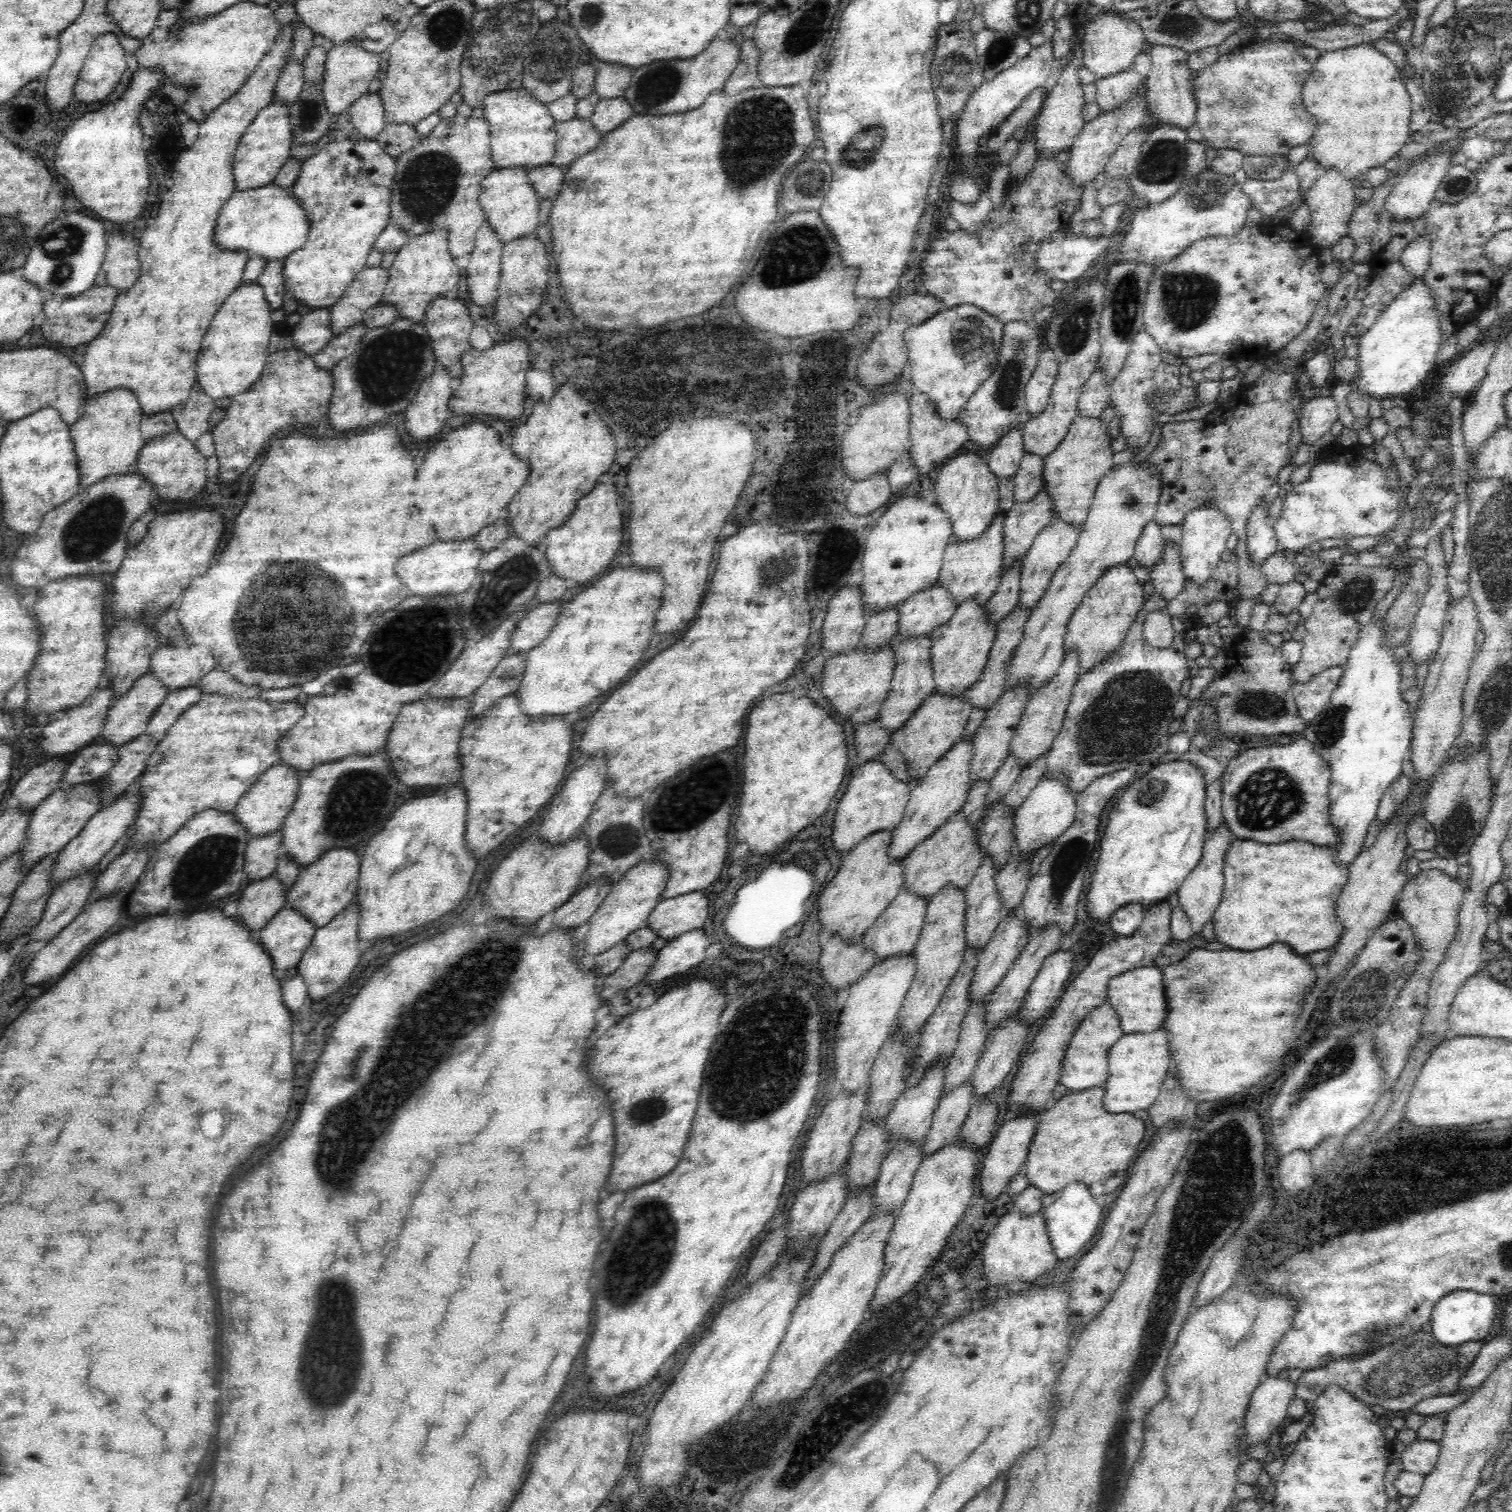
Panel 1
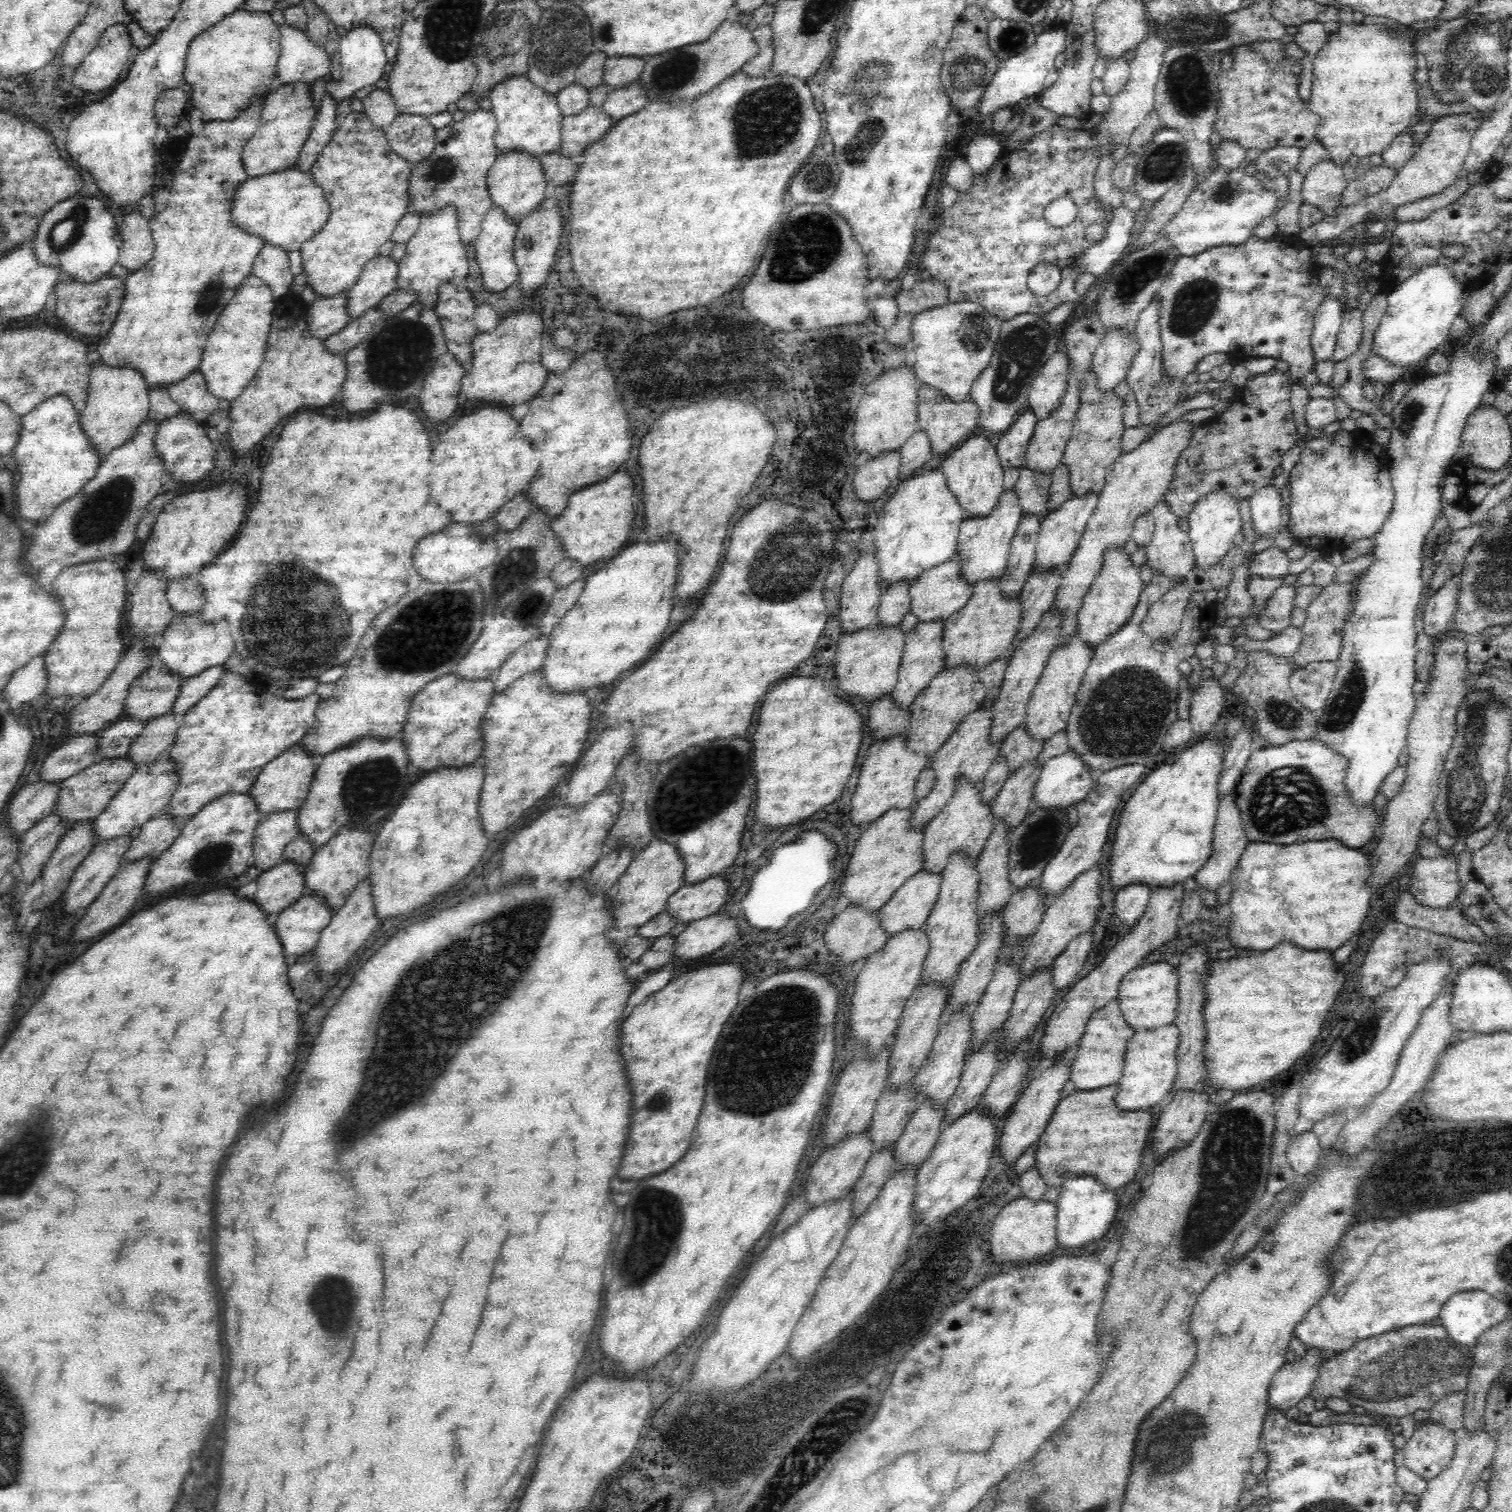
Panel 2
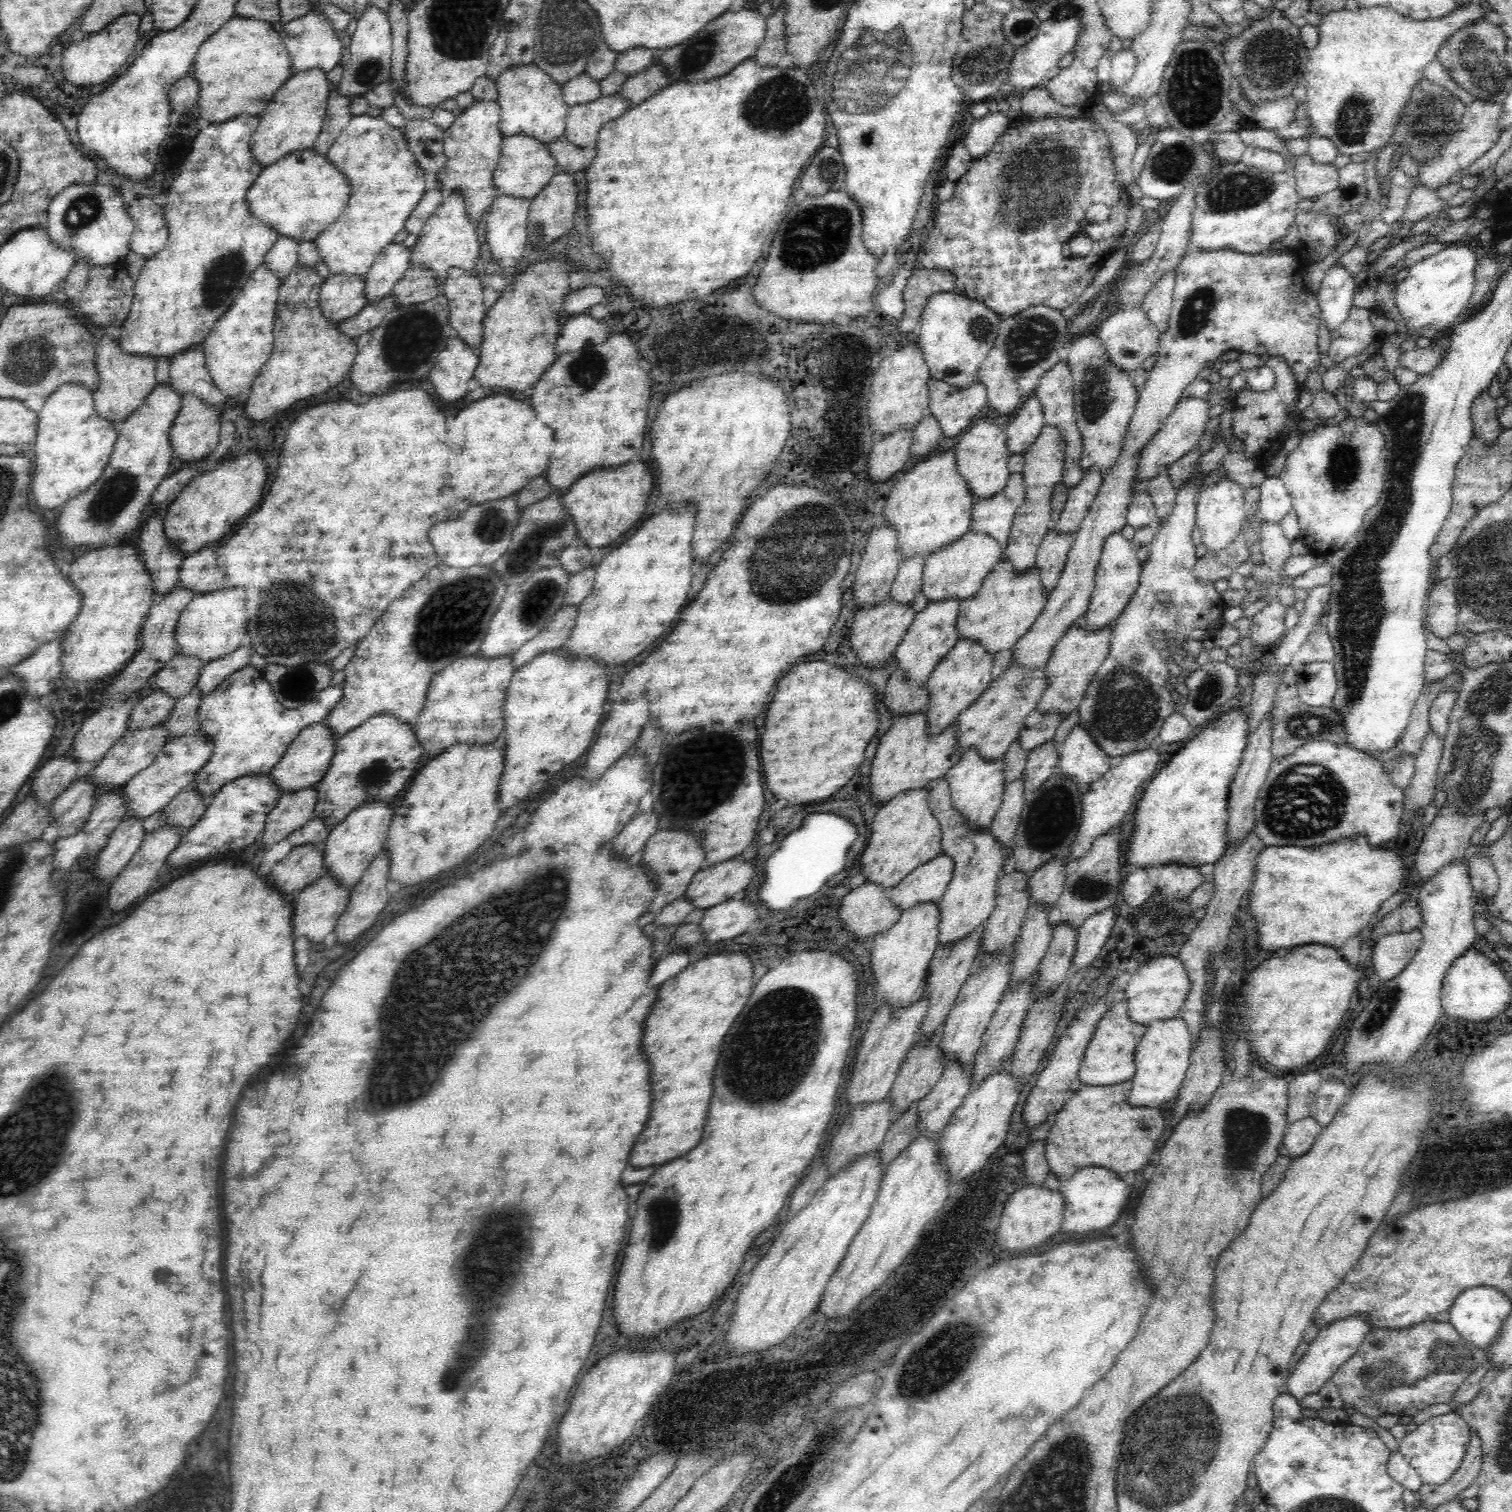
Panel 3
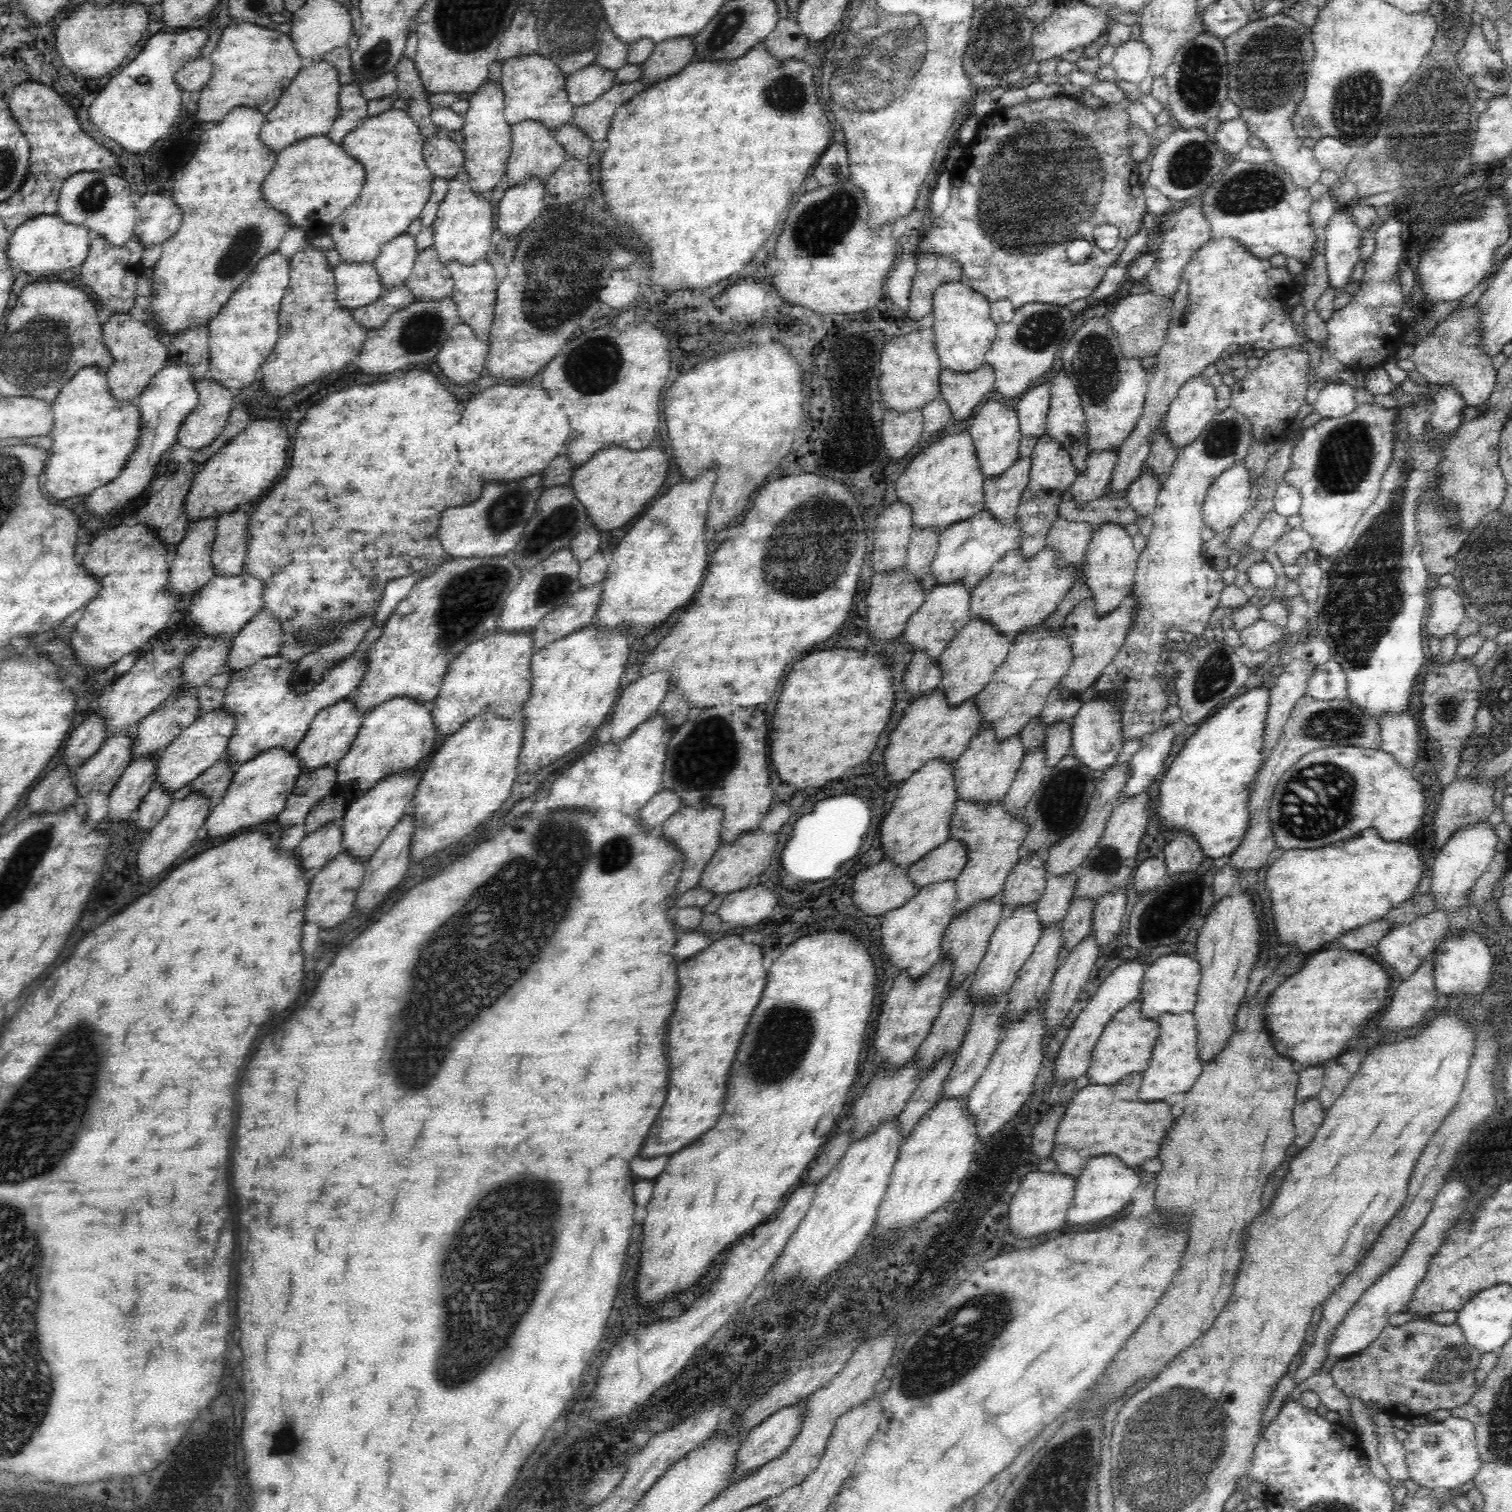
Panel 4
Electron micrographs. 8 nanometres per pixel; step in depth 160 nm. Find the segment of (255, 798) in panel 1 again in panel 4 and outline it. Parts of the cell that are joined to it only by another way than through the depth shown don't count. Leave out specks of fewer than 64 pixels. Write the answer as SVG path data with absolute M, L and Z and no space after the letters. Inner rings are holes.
M351 697L338 700L334 704L323 708L312 721L308 732L294 749L295 756L299 758L301 770L312 771L324 764L339 761L348 751L361 727L361 720L367 712L361 712L355 708Z

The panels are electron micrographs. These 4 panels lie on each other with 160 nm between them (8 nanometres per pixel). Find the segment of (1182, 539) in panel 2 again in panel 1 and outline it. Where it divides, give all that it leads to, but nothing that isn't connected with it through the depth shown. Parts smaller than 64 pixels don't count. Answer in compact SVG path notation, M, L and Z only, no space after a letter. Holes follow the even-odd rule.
M1164 538L1160 560L1150 566L1150 576L1156 593L1164 600L1172 600L1186 587L1187 580L1181 566L1180 545Z

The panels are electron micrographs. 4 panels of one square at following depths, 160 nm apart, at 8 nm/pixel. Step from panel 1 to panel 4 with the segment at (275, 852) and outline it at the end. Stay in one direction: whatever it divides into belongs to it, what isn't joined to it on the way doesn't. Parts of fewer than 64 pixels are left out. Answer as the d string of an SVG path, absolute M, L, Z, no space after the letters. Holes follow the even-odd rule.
M336 761L312 771L304 771L296 781L295 789L287 798L284 810L277 814L277 824L282 829L304 822L312 804L334 791L336 784Z

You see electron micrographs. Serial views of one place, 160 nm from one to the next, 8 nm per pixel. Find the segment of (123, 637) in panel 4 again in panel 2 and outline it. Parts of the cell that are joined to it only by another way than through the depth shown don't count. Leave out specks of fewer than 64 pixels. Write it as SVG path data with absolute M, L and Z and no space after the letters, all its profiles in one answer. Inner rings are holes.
M90 560L65 568L51 584L64 610L64 622L56 640L45 652L46 696L85 696L96 692L114 672L126 652L121 639L121 620L127 611L124 565L108 560Z

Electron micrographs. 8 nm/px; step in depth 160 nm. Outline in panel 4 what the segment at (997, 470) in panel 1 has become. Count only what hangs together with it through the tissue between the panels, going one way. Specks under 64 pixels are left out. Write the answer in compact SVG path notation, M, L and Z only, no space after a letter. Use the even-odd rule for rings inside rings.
M1045 382L1024 393L1017 401L1017 413L1023 436L1042 436L1047 427L1051 384Z

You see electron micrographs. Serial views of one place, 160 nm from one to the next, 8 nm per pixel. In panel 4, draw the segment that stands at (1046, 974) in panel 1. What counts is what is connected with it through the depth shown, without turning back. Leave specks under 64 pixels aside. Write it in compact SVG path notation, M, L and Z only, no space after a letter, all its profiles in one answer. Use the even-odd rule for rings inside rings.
M1112 888L1097 900L1092 916L1092 931L1098 946L1106 946L1122 935L1126 908L1126 888Z

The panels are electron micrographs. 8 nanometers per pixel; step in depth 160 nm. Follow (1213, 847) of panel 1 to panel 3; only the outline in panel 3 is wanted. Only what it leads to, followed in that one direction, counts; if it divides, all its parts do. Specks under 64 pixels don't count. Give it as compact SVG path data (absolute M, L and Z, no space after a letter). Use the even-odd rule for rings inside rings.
M1271 708L1264 714L1264 718L1258 720L1256 731L1250 733L1248 744L1243 752L1242 762L1235 772L1234 780L1230 785L1230 794L1228 797L1227 811L1227 842L1229 846L1234 846L1238 840L1242 840L1246 836L1246 832L1250 832L1255 827L1256 818L1252 814L1254 804L1258 798L1261 786L1265 783L1273 756L1271 753L1272 743L1272 724L1271 724Z

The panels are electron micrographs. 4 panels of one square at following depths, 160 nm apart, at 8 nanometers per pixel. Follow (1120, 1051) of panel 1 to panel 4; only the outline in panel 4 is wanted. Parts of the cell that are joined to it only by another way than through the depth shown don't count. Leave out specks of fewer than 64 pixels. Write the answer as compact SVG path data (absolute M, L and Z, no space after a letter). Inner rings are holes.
M1193 1011L1165 1013L1156 1019L1159 1022L1159 1037L1153 1046L1152 1062L1144 1072L1144 1080L1138 1092L1140 1100L1144 1102L1156 1102L1164 1100L1170 1094L1188 1092L1204 1067L1197 1054L1197 1026Z

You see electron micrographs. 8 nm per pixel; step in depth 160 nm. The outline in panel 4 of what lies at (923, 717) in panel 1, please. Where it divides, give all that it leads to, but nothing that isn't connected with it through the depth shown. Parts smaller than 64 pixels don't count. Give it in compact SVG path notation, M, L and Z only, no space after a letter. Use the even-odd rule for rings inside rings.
M970 617L938 658L942 676L940 687L945 692L945 700L949 706L956 707L984 690L993 672L1006 660L1011 639L1001 634L993 624Z

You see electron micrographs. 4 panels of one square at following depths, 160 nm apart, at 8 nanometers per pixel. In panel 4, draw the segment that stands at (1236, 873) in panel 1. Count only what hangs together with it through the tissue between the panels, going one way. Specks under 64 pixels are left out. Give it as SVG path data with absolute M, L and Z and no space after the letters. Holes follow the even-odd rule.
M1375 828L1363 830L1350 840L1336 842L1316 850L1292 850L1274 862L1266 876L1266 886L1274 904L1274 920L1280 942L1294 942L1303 953L1319 951L1342 935L1360 926L1381 920L1390 909L1399 911L1416 894L1415 889L1426 873L1414 846L1400 846L1380 840Z

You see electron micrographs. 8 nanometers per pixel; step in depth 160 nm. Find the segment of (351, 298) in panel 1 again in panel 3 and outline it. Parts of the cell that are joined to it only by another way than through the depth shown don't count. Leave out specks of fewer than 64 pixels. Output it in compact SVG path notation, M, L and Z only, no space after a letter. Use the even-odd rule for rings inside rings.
M391 243L376 257L374 264L364 275L364 295L368 302L376 302L392 292L396 283L409 269L411 250L403 243Z

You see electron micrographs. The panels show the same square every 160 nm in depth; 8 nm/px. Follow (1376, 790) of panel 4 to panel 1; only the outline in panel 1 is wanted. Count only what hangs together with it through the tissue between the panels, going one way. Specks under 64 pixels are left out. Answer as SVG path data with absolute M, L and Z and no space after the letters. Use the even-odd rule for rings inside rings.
M1296 737L1287 745L1243 747L1238 756L1223 763L1222 819L1238 839L1264 844L1305 840L1324 847L1340 842L1340 832L1329 822L1331 770L1308 739Z

